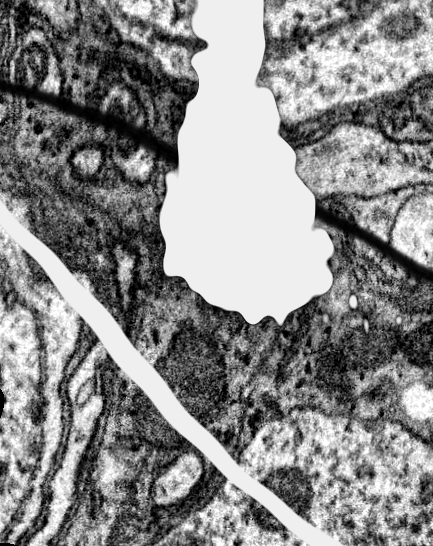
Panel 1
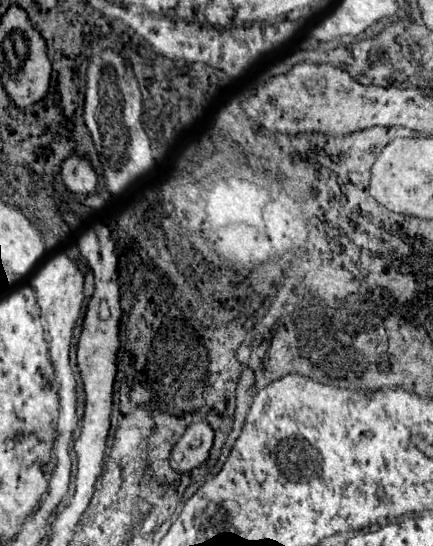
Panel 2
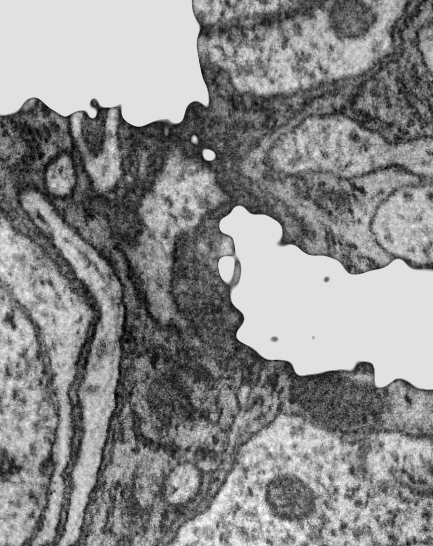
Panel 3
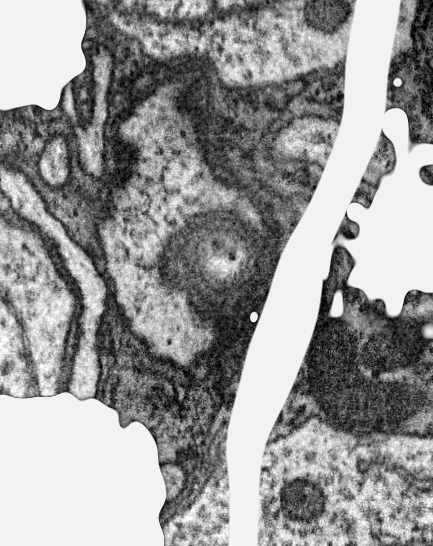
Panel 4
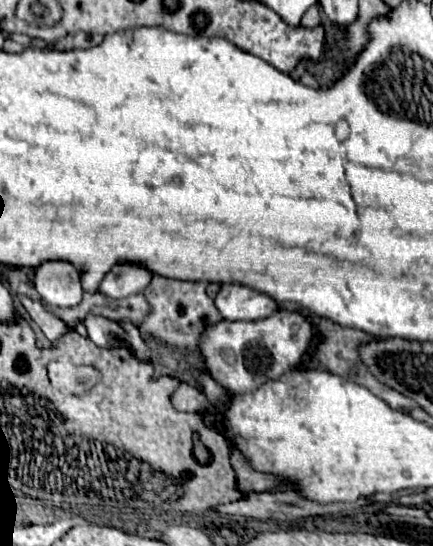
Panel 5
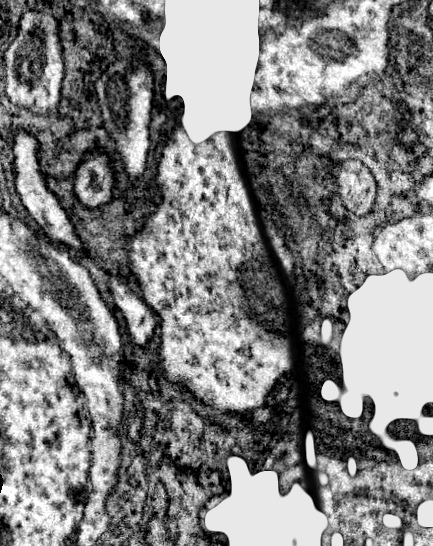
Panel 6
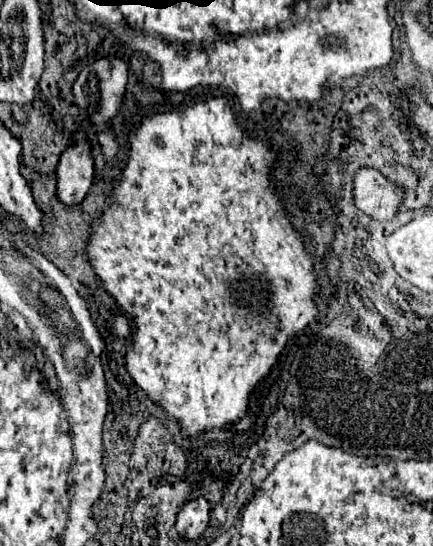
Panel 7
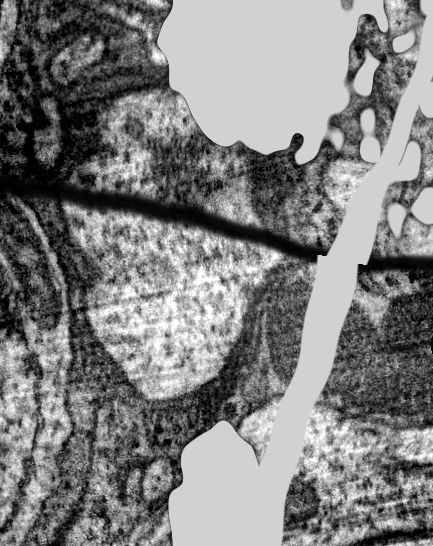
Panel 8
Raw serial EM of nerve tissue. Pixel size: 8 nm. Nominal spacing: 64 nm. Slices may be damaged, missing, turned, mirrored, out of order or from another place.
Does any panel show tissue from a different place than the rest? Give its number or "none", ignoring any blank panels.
5

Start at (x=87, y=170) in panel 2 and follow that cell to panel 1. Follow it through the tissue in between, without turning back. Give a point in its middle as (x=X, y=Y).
(x=88, y=161)

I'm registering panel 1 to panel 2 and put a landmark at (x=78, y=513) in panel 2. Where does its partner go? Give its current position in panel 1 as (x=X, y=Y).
(x=49, y=543)

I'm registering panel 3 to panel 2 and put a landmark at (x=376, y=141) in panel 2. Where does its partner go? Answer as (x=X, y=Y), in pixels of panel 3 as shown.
(x=378, y=187)

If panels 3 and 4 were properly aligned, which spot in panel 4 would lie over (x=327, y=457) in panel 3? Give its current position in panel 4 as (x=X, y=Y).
(x=337, y=459)

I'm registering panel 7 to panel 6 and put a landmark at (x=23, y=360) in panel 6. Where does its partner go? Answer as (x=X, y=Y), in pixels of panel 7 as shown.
(x=5, y=367)

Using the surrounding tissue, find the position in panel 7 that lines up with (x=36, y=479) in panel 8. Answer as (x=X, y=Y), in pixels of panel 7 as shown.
(x=76, y=530)

